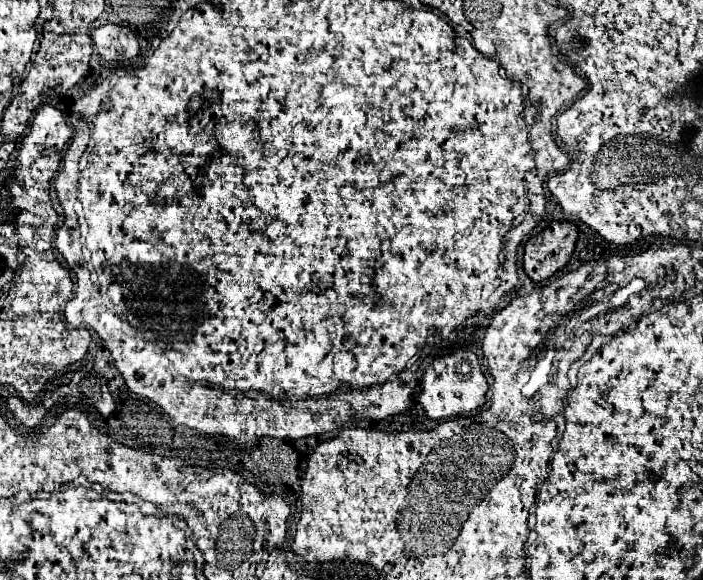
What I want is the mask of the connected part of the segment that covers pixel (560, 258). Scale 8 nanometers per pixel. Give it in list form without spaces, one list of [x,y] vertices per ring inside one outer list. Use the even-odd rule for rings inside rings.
[[[551,222],[541,234],[525,242],[525,274],[533,282],[543,282],[561,270],[577,242],[577,226],[573,222]]]

